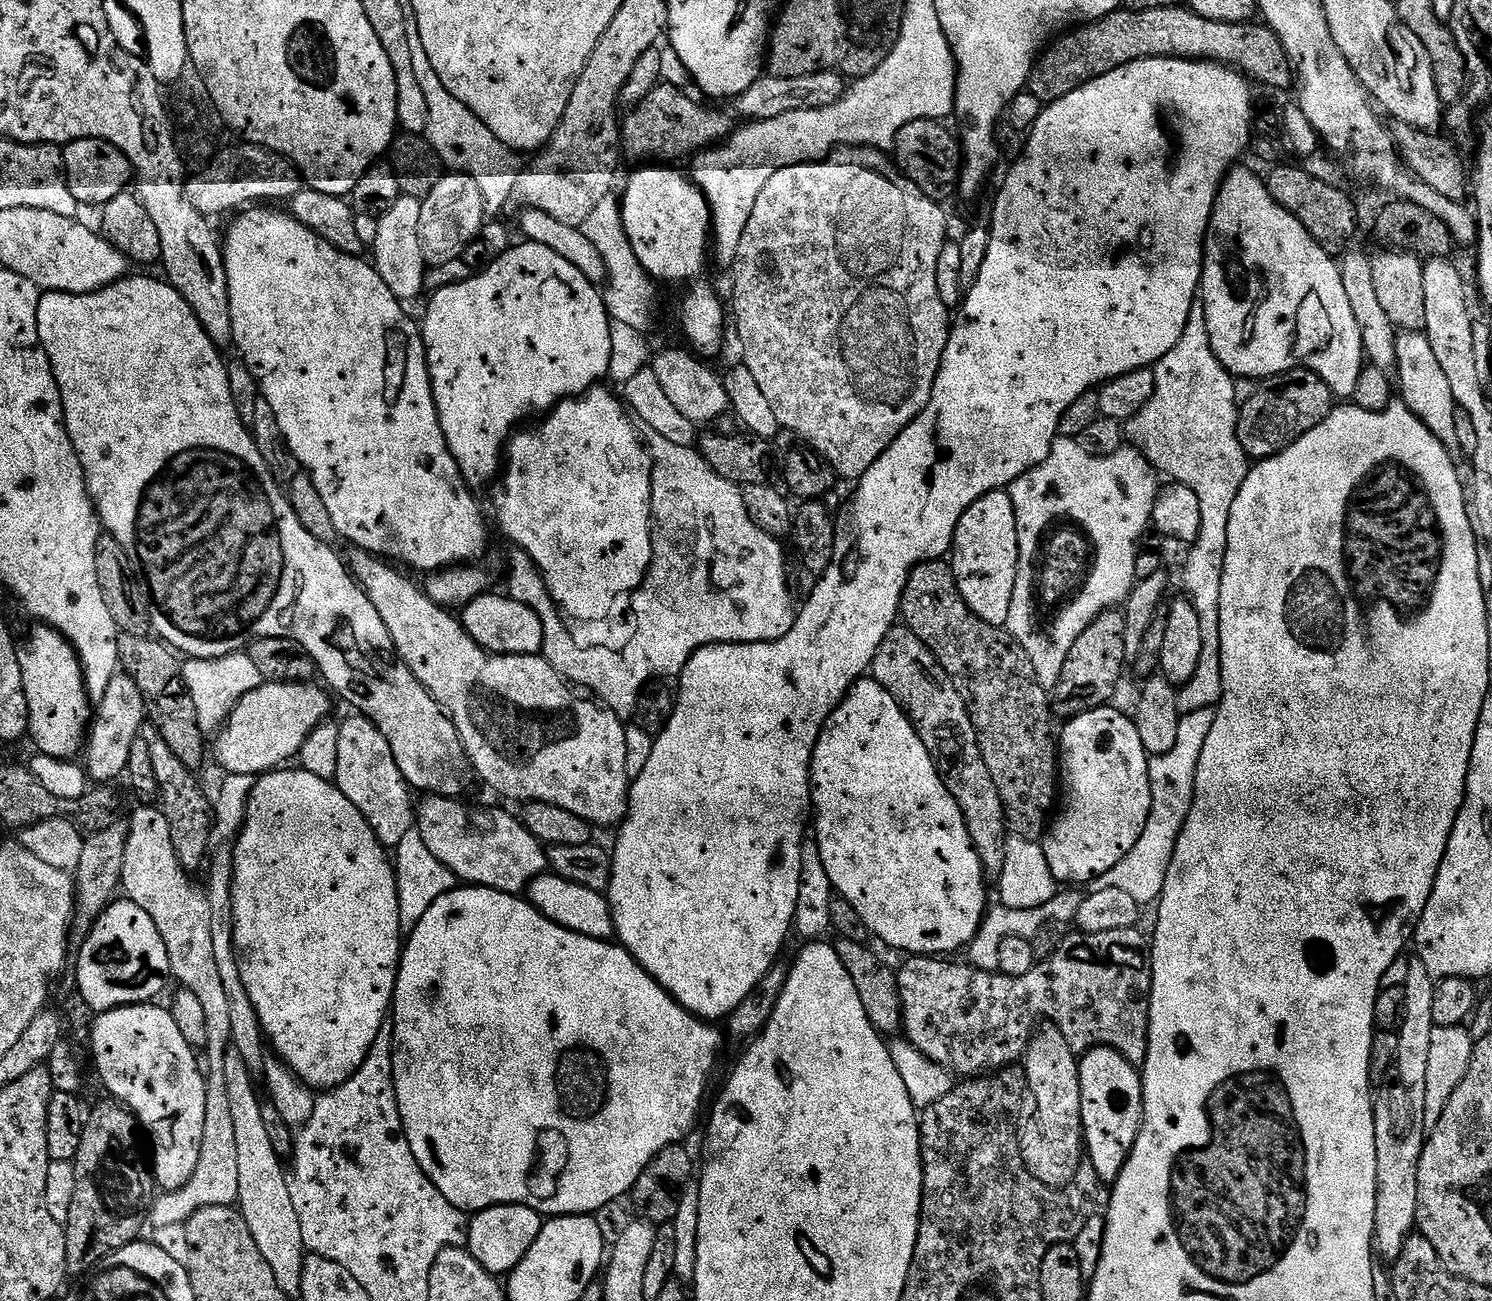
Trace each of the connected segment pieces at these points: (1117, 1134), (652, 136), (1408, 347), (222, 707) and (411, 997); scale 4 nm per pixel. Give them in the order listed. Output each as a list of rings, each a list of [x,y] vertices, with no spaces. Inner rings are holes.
[[[1095,1047],[1088,1049],[1079,1057],[1080,1093],[1082,1094],[1082,1126],[1084,1127],[1084,1147],[1086,1160],[1098,1170],[1098,1178],[1108,1186],[1115,1184],[1116,1179],[1128,1161],[1134,1142],[1144,1122],[1144,1082],[1137,1065],[1131,1064],[1122,1054],[1113,1048]]]
[[[660,82],[637,104],[631,105],[628,117],[620,124],[623,155],[636,162],[668,162],[671,156],[688,156],[719,145],[734,131],[734,120],[727,111],[703,108],[680,88]]]
[[[1401,331],[1397,335],[1395,372],[1394,384],[1403,404],[1428,428],[1438,443],[1443,446],[1456,446],[1458,434],[1454,434],[1454,418],[1458,409],[1454,396],[1450,394],[1450,386],[1446,383],[1446,374],[1438,366],[1438,360],[1434,358],[1434,352],[1430,350],[1423,331]]]
[[[232,652],[229,656],[209,660],[185,659],[183,674],[185,686],[194,700],[197,720],[205,734],[211,734],[212,731],[215,733],[227,721],[241,698],[250,694],[250,690],[258,690],[261,684],[265,683],[258,667],[254,666],[254,662],[244,652]]]
[[[457,886],[457,887],[455,887],[455,888],[453,888],[453,889],[452,889],[452,891],[451,891],[451,892],[447,892],[447,893],[446,893],[446,894],[442,894],[442,898],[438,898],[438,902],[434,902],[434,906],[430,906],[430,910],[426,910],[426,914],[422,914],[422,918],[421,918],[421,919],[420,919],[420,921],[419,921],[419,922],[418,922],[418,926],[414,926],[414,930],[413,930],[413,931],[412,931],[412,932],[409,932],[409,933],[407,933],[407,936],[406,936],[406,943],[405,943],[405,944],[404,944],[404,945],[403,945],[403,948],[402,948],[402,951],[401,951],[401,953],[400,953],[400,969],[399,969],[399,970],[398,970],[398,974],[397,974],[397,975],[396,975],[396,989],[395,989],[395,990],[394,990],[394,994],[393,994],[393,995],[392,995],[392,1007],[391,1007],[391,1009],[390,1009],[390,1023],[391,1023],[391,1026],[392,1026],[392,1065],[393,1065],[393,1066],[394,1066],[394,1090],[395,1090],[395,1091],[396,1091],[396,1097],[397,1097],[397,1098],[398,1098],[398,1114],[399,1114],[399,1115],[400,1115],[400,1117],[401,1117],[401,1118],[402,1118],[402,1126],[403,1126],[403,1127],[404,1127],[404,1133],[405,1133],[405,1134],[406,1134],[406,1142],[410,1142],[410,1150],[414,1150],[414,1158],[418,1158],[418,1166],[422,1166],[422,1170],[423,1170],[423,1171],[424,1171],[424,1172],[425,1172],[425,1173],[426,1173],[426,1175],[428,1175],[428,1177],[429,1177],[429,1178],[430,1178],[430,1182],[434,1182],[434,1186],[438,1186],[438,1190],[439,1190],[439,1191],[440,1191],[440,1193],[441,1193],[441,1194],[442,1194],[442,1198],[446,1198],[446,1202],[450,1202],[450,1203],[451,1203],[451,1204],[452,1204],[452,1205],[453,1205],[453,1206],[454,1206],[454,1207],[455,1207],[455,1208],[459,1208],[459,1209],[460,1209],[460,1211],[461,1211],[461,1212],[463,1212],[463,1213],[465,1213],[465,1214],[475,1214],[475,1213],[477,1213],[477,1212],[481,1212],[481,1211],[482,1211],[482,1210],[486,1210],[486,1209],[487,1209],[487,1208],[493,1208],[493,1207],[494,1207],[494,1206],[498,1206],[498,1205],[499,1205],[499,1204],[521,1204],[521,1205],[522,1205],[522,1206],[526,1206],[526,1207],[527,1207],[527,1208],[532,1208],[532,1209],[534,1209],[534,1210],[535,1210],[535,1211],[536,1211],[536,1212],[538,1212],[538,1213],[541,1213],[541,1214],[543,1214],[543,1215],[544,1215],[544,1216],[545,1216],[545,1217],[548,1217],[548,1218],[555,1218],[555,1217],[558,1217],[558,1216],[583,1216],[583,1215],[585,1215],[585,1214],[596,1214],[596,1213],[599,1213],[599,1211],[598,1211],[598,1210],[599,1210],[599,1208],[604,1208],[604,1207],[606,1207],[606,1206],[607,1206],[607,1204],[612,1204],[612,1203],[614,1203],[614,1202],[615,1202],[615,1200],[616,1200],[616,1199],[618,1199],[618,1198],[619,1198],[619,1196],[624,1196],[624,1197],[627,1197],[627,1196],[628,1196],[628,1195],[629,1195],[629,1193],[631,1193],[631,1190],[632,1190],[632,1187],[633,1187],[633,1186],[635,1186],[635,1185],[636,1185],[636,1183],[637,1183],[637,1182],[638,1182],[638,1178],[639,1178],[639,1177],[640,1177],[640,1175],[641,1175],[641,1174],[643,1174],[643,1172],[645,1172],[645,1170],[646,1170],[646,1169],[648,1169],[648,1166],[649,1166],[649,1164],[651,1164],[651,1163],[652,1163],[652,1161],[653,1161],[653,1160],[655,1160],[655,1159],[656,1159],[656,1157],[657,1157],[657,1156],[659,1156],[659,1154],[660,1154],[660,1152],[661,1152],[661,1151],[662,1151],[662,1150],[666,1150],[666,1149],[667,1149],[667,1148],[669,1148],[669,1147],[670,1147],[670,1145],[672,1145],[672,1144],[679,1144],[679,1145],[683,1145],[683,1144],[684,1144],[684,1143],[685,1143],[685,1141],[684,1141],[684,1139],[686,1139],[686,1138],[687,1138],[687,1136],[688,1136],[688,1135],[690,1135],[690,1134],[691,1134],[691,1132],[692,1132],[692,1127],[694,1127],[694,1126],[695,1126],[695,1124],[696,1124],[696,1119],[698,1119],[698,1118],[699,1118],[699,1116],[700,1116],[700,1107],[702,1107],[702,1106],[703,1106],[703,1104],[704,1104],[704,1091],[706,1091],[706,1090],[707,1090],[707,1088],[708,1088],[708,1083],[710,1083],[710,1082],[711,1082],[711,1080],[712,1080],[712,1071],[714,1071],[714,1070],[715,1070],[715,1068],[716,1068],[716,1059],[718,1059],[718,1058],[719,1058],[719,1056],[720,1056],[720,1036],[721,1036],[721,1040],[722,1040],[722,1032],[721,1032],[721,1029],[720,1029],[720,1032],[719,1032],[719,1030],[718,1030],[718,1029],[716,1029],[716,1028],[719,1028],[719,1027],[717,1027],[717,1025],[716,1025],[716,1024],[715,1024],[715,1023],[712,1023],[712,1022],[705,1022],[705,1021],[703,1021],[703,1020],[701,1020],[701,1019],[700,1019],[700,1017],[699,1017],[699,1016],[693,1016],[693,1015],[692,1015],[692,1013],[690,1013],[690,1012],[687,1012],[687,1010],[686,1010],[686,1009],[685,1009],[685,1008],[684,1008],[684,1007],[683,1007],[683,1006],[681,1006],[681,1005],[680,1005],[680,1004],[679,1004],[679,1003],[678,1003],[678,1001],[676,1001],[676,999],[675,999],[675,998],[673,998],[673,996],[672,996],[672,995],[670,995],[670,993],[669,993],[669,992],[668,992],[668,991],[666,991],[666,989],[665,989],[665,988],[663,988],[663,986],[662,986],[662,985],[661,985],[661,984],[660,984],[660,983],[658,983],[658,982],[657,982],[657,980],[656,980],[656,979],[654,979],[654,977],[652,977],[652,976],[651,976],[651,975],[650,975],[650,973],[649,973],[649,972],[647,972],[647,970],[646,970],[646,969],[644,969],[644,968],[643,968],[643,967],[642,967],[642,965],[641,965],[641,964],[639,964],[639,963],[638,963],[638,962],[637,962],[637,960],[636,960],[636,959],[634,959],[634,958],[633,958],[633,956],[632,956],[632,955],[630,955],[630,954],[629,954],[629,953],[628,953],[628,952],[627,952],[627,951],[626,951],[626,949],[624,949],[624,948],[623,948],[623,947],[622,947],[622,946],[621,946],[621,945],[620,945],[620,944],[619,944],[619,943],[616,943],[616,942],[609,942],[609,941],[607,941],[607,940],[595,940],[595,939],[594,939],[594,938],[590,938],[590,937],[589,937],[589,936],[583,936],[583,935],[582,935],[582,934],[578,934],[578,933],[577,933],[577,932],[575,932],[575,931],[574,931],[574,930],[566,930],[566,929],[565,929],[565,928],[563,928],[563,927],[562,927],[562,926],[558,926],[558,925],[557,925],[557,924],[555,924],[555,923],[554,923],[554,922],[550,922],[550,921],[549,921],[549,920],[548,920],[548,919],[547,919],[547,918],[546,918],[546,917],[545,917],[545,916],[544,916],[544,915],[542,915],[542,914],[541,914],[541,913],[540,913],[540,912],[539,912],[539,910],[538,910],[538,909],[537,909],[537,908],[535,908],[535,907],[534,907],[534,906],[533,906],[533,904],[529,904],[529,903],[528,903],[528,901],[527,901],[527,899],[524,899],[524,898],[521,898],[521,897],[520,897],[520,896],[519,896],[519,895],[516,895],[516,894],[513,894],[513,893],[510,893],[510,892],[499,892],[499,891],[498,891],[498,890],[494,890],[494,889],[493,889],[493,888],[478,888],[478,887],[475,887],[475,886]]]

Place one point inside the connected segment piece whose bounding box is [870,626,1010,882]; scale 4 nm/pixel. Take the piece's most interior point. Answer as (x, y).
(904, 666)

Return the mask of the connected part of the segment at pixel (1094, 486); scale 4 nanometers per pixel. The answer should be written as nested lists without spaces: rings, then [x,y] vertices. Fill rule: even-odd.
[[[1194,310],[1190,313],[1186,326],[1182,330],[1182,338],[1178,338],[1178,342],[1174,346],[1174,350],[1170,350],[1170,354],[1166,354],[1156,365],[1154,365],[1153,376],[1154,390],[1152,397],[1146,402],[1146,406],[1142,406],[1142,410],[1138,410],[1138,414],[1134,414],[1126,421],[1122,428],[1127,443],[1129,440],[1129,442],[1137,449],[1122,446],[1118,451],[1109,454],[1109,456],[1091,456],[1086,450],[1082,450],[1082,446],[1078,446],[1078,442],[1075,438],[1071,436],[1060,436],[1052,443],[1052,449],[1042,463],[1038,466],[1034,466],[1026,474],[1022,474],[1013,484],[1008,485],[1006,489],[1009,498],[1014,502],[1014,514],[1016,515],[1016,525],[1018,526],[1018,550],[1020,551],[1018,554],[1018,578],[1014,582],[1014,598],[1010,598],[1010,618],[1006,625],[1006,631],[1012,635],[1013,640],[1019,644],[1022,650],[1026,650],[1026,654],[1030,658],[1030,662],[1036,671],[1036,679],[1045,690],[1055,689],[1058,678],[1062,674],[1062,666],[1066,666],[1066,654],[1070,654],[1070,646],[1074,646],[1074,642],[1078,642],[1078,638],[1082,634],[1084,625],[1089,624],[1089,622],[1098,615],[1101,609],[1112,610],[1117,606],[1123,605],[1125,601],[1127,601],[1129,592],[1132,591],[1133,584],[1137,581],[1137,576],[1135,574],[1135,558],[1138,553],[1138,546],[1136,546],[1136,543],[1139,542],[1140,535],[1142,535],[1144,531],[1149,531],[1152,511],[1154,510],[1155,496],[1158,489],[1156,472],[1152,469],[1152,464],[1158,471],[1165,472],[1165,474],[1168,475],[1168,478],[1179,482],[1182,486],[1189,487],[1190,490],[1198,496],[1198,502],[1201,503],[1201,528],[1196,540],[1193,541],[1187,549],[1189,550],[1188,565],[1184,568],[1184,588],[1188,591],[1185,592],[1187,599],[1192,601],[1194,610],[1198,610],[1198,622],[1202,622],[1202,658],[1198,662],[1198,670],[1194,674],[1194,678],[1190,678],[1190,682],[1183,685],[1176,693],[1176,700],[1180,703],[1180,711],[1181,713],[1184,713],[1184,715],[1179,722],[1178,738],[1174,744],[1174,748],[1164,755],[1154,756],[1149,759],[1148,777],[1150,778],[1152,805],[1150,806],[1150,818],[1146,822],[1146,830],[1142,830],[1142,838],[1138,838],[1138,842],[1134,842],[1134,850],[1130,850],[1130,854],[1126,854],[1126,858],[1122,858],[1122,862],[1118,862],[1118,866],[1114,866],[1114,870],[1102,874],[1094,881],[1095,890],[1106,890],[1107,888],[1126,890],[1126,894],[1130,894],[1130,898],[1134,898],[1141,906],[1148,906],[1148,903],[1150,903],[1151,900],[1152,903],[1159,901],[1162,890],[1164,889],[1166,870],[1170,870],[1170,858],[1174,858],[1174,846],[1178,846],[1178,838],[1182,834],[1182,826],[1190,814],[1190,806],[1192,805],[1192,799],[1194,798],[1194,786],[1196,785],[1198,758],[1202,756],[1202,749],[1206,744],[1207,735],[1210,732],[1210,727],[1214,724],[1216,707],[1219,705],[1222,694],[1224,693],[1222,690],[1222,658],[1220,657],[1218,598],[1222,598],[1222,570],[1224,569],[1224,555],[1226,554],[1226,534],[1228,533],[1228,527],[1230,526],[1230,506],[1234,506],[1234,498],[1238,494],[1242,482],[1247,478],[1250,467],[1250,459],[1239,444],[1238,434],[1236,433],[1236,419],[1238,406],[1247,402],[1257,388],[1257,383],[1251,377],[1234,378],[1232,373],[1226,371],[1225,368],[1220,365],[1218,358],[1214,354],[1214,350],[1210,346],[1210,338],[1208,337],[1208,331],[1206,330],[1204,314],[1203,311],[1200,310]]]

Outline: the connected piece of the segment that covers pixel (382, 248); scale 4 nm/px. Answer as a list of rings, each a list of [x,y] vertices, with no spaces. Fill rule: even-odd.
[[[402,194],[385,212],[379,213],[378,236],[370,245],[370,260],[376,273],[402,302],[409,302],[419,292],[425,291],[426,261],[422,254],[422,242],[418,242],[418,218],[422,218],[420,202],[421,197]]]

